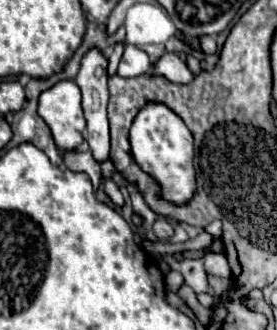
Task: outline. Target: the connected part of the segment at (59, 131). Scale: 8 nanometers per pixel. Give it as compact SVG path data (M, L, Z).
M73 80L55 84L39 96L37 114L49 126L59 150L75 150L83 142L85 118L81 110L81 92Z

